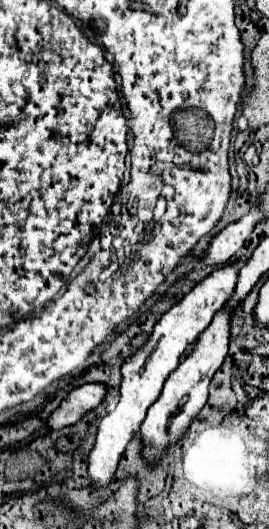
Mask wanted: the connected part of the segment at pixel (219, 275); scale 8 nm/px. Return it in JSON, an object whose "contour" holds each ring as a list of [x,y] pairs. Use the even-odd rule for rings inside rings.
{"contour":[[[249,255],[239,257],[235,263],[227,263],[219,269],[215,269],[211,275],[207,275],[201,283],[197,283],[179,303],[175,303],[155,325],[147,345],[125,359],[121,365],[121,399],[117,403],[117,409],[107,413],[97,429],[97,441],[89,453],[89,479],[95,491],[103,491],[109,487],[109,483],[115,479],[115,471],[119,467],[121,457],[125,455],[127,445],[133,441],[133,437],[139,433],[139,427],[143,419],[147,417],[147,409],[157,401],[165,379],[171,375],[171,371],[177,369],[181,353],[187,349],[187,345],[193,345],[199,335],[209,327],[213,315],[225,307],[225,303],[233,297],[235,285],[239,281],[239,273],[243,265],[249,261]]]}

